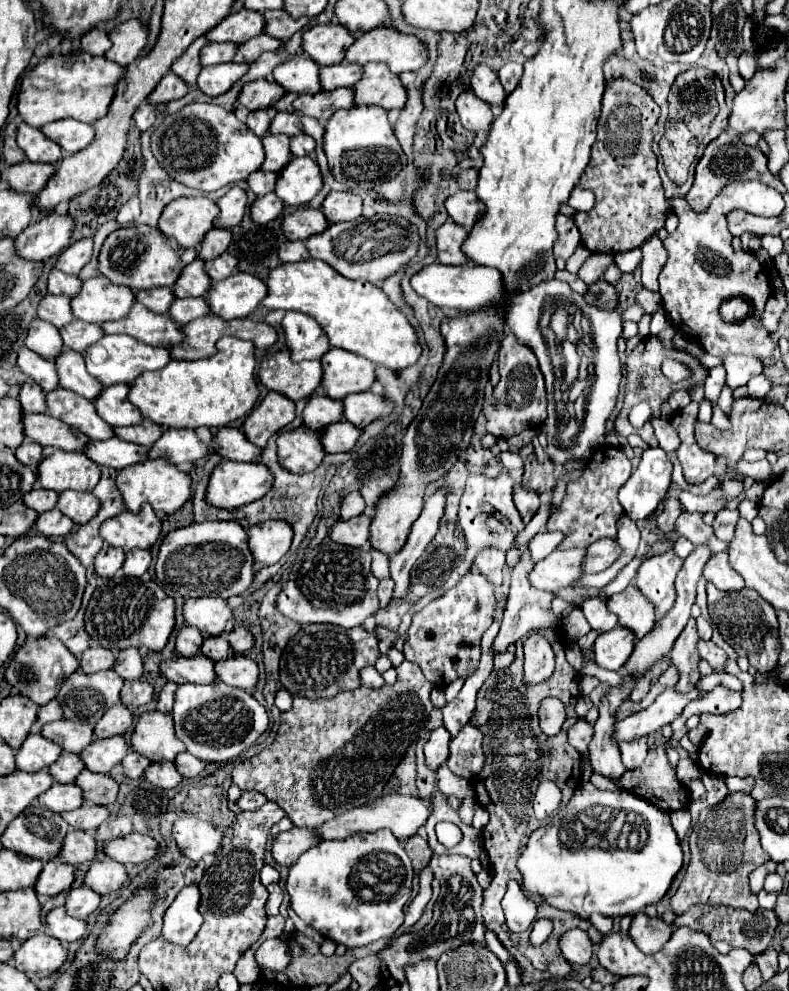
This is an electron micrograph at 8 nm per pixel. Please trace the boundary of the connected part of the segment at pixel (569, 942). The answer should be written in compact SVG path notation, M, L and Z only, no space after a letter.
M567 930L559 936L559 948L563 952L563 956L573 962L573 964L581 964L587 966L591 962L593 956L593 944L587 936L585 930Z

